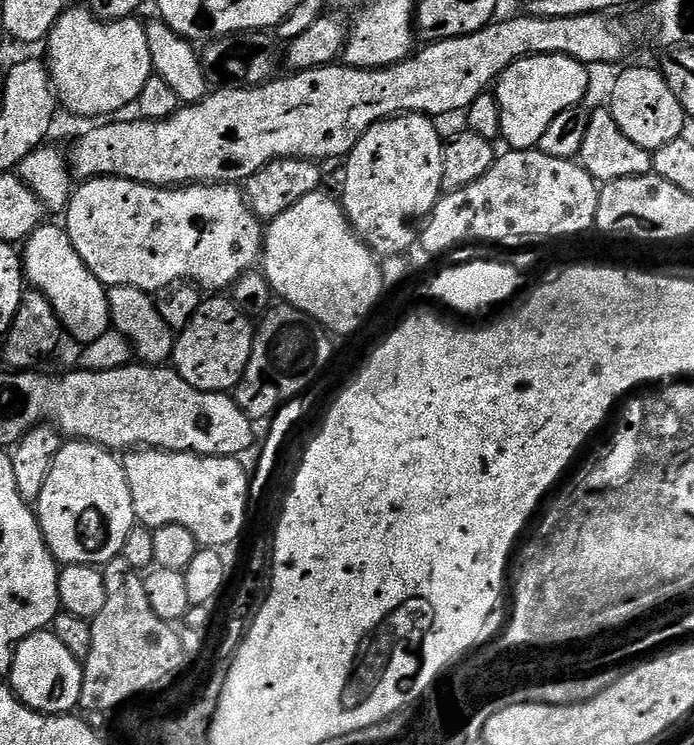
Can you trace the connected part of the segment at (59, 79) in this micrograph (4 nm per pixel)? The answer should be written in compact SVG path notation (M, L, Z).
M69 7L58 18L58 22L52 27L48 35L46 47L48 47L48 60L46 67L52 78L52 87L56 93L56 99L68 112L76 116L104 116L100 118L112 118L115 112L123 108L132 108L136 100L142 94L142 86L154 75L152 71L152 59L150 58L150 46L146 46L146 30L144 24L136 18L126 20L113 20L105 22L92 15L87 7Z

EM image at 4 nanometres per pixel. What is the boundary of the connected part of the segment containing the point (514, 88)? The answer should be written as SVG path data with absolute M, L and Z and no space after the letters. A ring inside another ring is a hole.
M527 56L525 60L511 64L494 85L494 95L502 114L500 134L503 143L508 143L507 147L512 150L535 149L542 134L546 134L550 122L554 122L562 110L577 107L583 101L580 99L588 92L588 72L585 65L569 56Z

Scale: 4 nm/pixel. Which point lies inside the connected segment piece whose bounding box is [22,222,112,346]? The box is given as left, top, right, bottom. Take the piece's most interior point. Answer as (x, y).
(51, 267)

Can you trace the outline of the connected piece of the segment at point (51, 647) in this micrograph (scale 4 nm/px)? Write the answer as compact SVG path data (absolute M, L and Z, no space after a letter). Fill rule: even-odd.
M51 630L30 634L16 648L12 659L10 687L18 700L36 712L44 712L47 716L71 713L80 703L83 681L81 661L76 660L74 654L62 646L62 642L58 642Z

